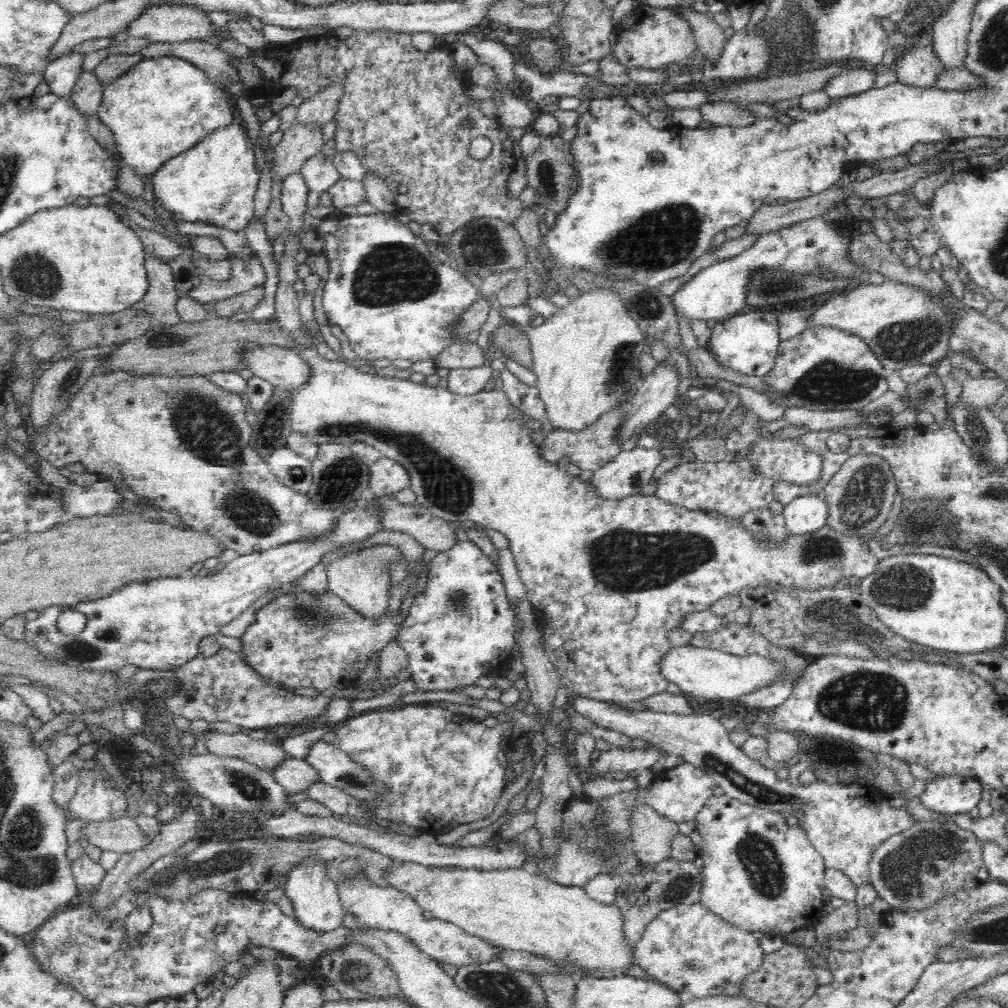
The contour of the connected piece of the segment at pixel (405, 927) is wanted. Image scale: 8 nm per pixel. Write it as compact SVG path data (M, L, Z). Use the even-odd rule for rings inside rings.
M364 870L360 874L348 875L337 884L343 910L356 917L358 925L371 926L379 930L396 930L406 934L416 945L440 964L448 963L460 968L465 964L480 964L498 961L503 949L463 932L459 926L439 920L427 920L423 910L408 894L387 886L378 886Z

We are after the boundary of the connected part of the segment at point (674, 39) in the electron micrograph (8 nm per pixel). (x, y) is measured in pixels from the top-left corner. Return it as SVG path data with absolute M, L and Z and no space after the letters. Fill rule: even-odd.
M642 2L616 24L612 37L615 60L630 68L660 70L664 66L687 63L688 56L697 51L692 23L680 13L677 6L654 8Z

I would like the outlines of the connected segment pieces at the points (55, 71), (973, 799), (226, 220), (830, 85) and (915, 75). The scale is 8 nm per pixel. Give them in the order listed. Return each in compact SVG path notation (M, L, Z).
M72 52L47 64L43 79L48 83L52 94L70 96L83 71L84 58L84 53Z
M946 775L926 784L919 796L921 804L938 813L969 813L979 806L982 798L982 782L975 777Z
M234 122L212 131L190 150L167 160L156 174L150 177L155 198L171 213L171 217L181 221L218 225L231 231L243 229L253 218L254 200L259 188L261 173L257 168L254 145L242 124Z
M863 67L846 70L846 72L842 72L840 76L830 78L822 90L831 98L858 94L874 88L876 76L882 71L882 68L868 70L868 68Z
M926 26L919 35L918 44L903 50L901 60L896 59L893 69L897 80L908 85L934 87L936 75L944 70L944 64L935 50L933 33Z

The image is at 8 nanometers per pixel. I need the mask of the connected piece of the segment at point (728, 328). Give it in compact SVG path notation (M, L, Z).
M750 312L736 314L724 320L718 320L711 330L711 354L716 356L724 367L732 368L742 374L764 377L774 368L779 337L778 318L772 312Z

